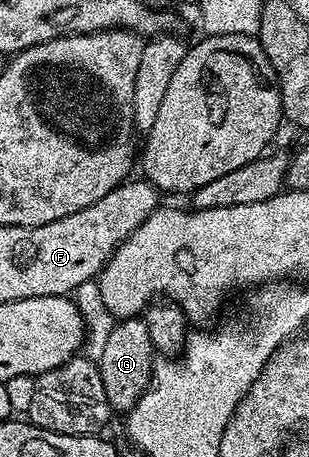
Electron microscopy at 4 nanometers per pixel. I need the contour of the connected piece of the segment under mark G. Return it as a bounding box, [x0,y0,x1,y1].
[97,317,156,414]

